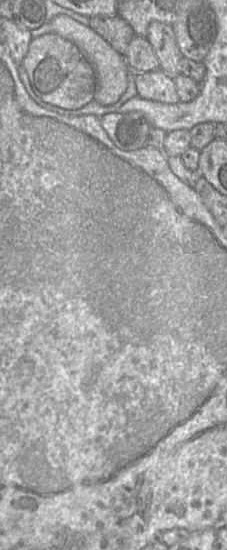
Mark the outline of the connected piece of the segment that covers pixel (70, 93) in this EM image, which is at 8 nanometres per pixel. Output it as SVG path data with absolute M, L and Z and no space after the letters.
M56 33L32 39L22 62L30 85L43 101L66 109L79 109L95 97L96 74L78 47Z

